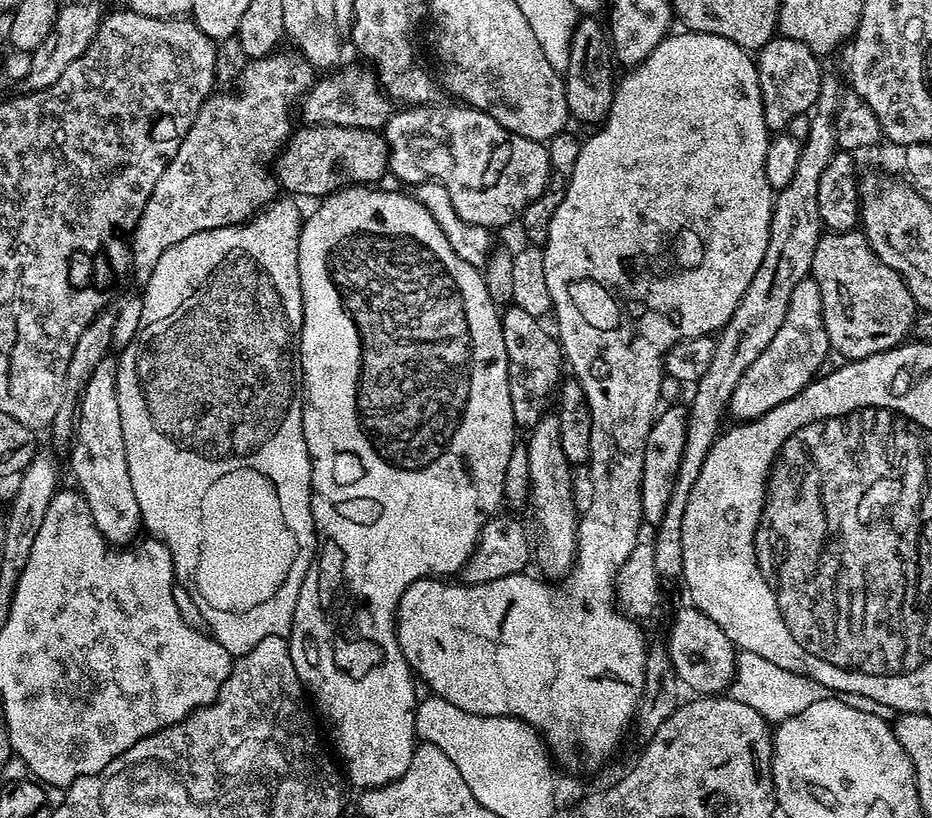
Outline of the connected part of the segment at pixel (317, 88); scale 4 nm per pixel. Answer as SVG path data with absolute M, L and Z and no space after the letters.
M348 64L337 67L315 81L298 101L298 116L305 125L333 124L336 127L369 128L380 130L394 111L393 101L380 86L371 67Z

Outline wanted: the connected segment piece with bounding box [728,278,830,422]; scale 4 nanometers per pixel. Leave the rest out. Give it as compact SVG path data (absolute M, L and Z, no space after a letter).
M809 278L794 286L782 327L778 329L778 334L774 334L770 346L766 346L766 350L750 362L738 386L734 386L728 412L736 415L737 421L747 422L774 410L774 406L782 406L782 402L790 402L790 398L817 379L818 373L825 367L823 364L827 356L830 356L830 349L822 314L822 294L818 290L818 282Z

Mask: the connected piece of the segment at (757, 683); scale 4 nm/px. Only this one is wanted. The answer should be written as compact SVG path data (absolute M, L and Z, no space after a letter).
M737 651L736 673L733 674L730 694L738 702L746 702L746 706L758 710L758 714L762 714L767 721L779 722L786 718L794 718L794 714L802 714L802 710L814 706L814 702L822 702L830 694L830 690L802 674L794 674L790 670L782 670L782 666L774 666L774 662L766 662L766 658L761 658L759 654Z

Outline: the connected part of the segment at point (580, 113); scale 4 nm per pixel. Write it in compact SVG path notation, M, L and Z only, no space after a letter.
M587 15L577 19L570 44L570 62L563 73L569 117L591 126L599 126L607 120L618 87L617 77L612 77L614 53L610 36L605 25L598 21L596 16Z

